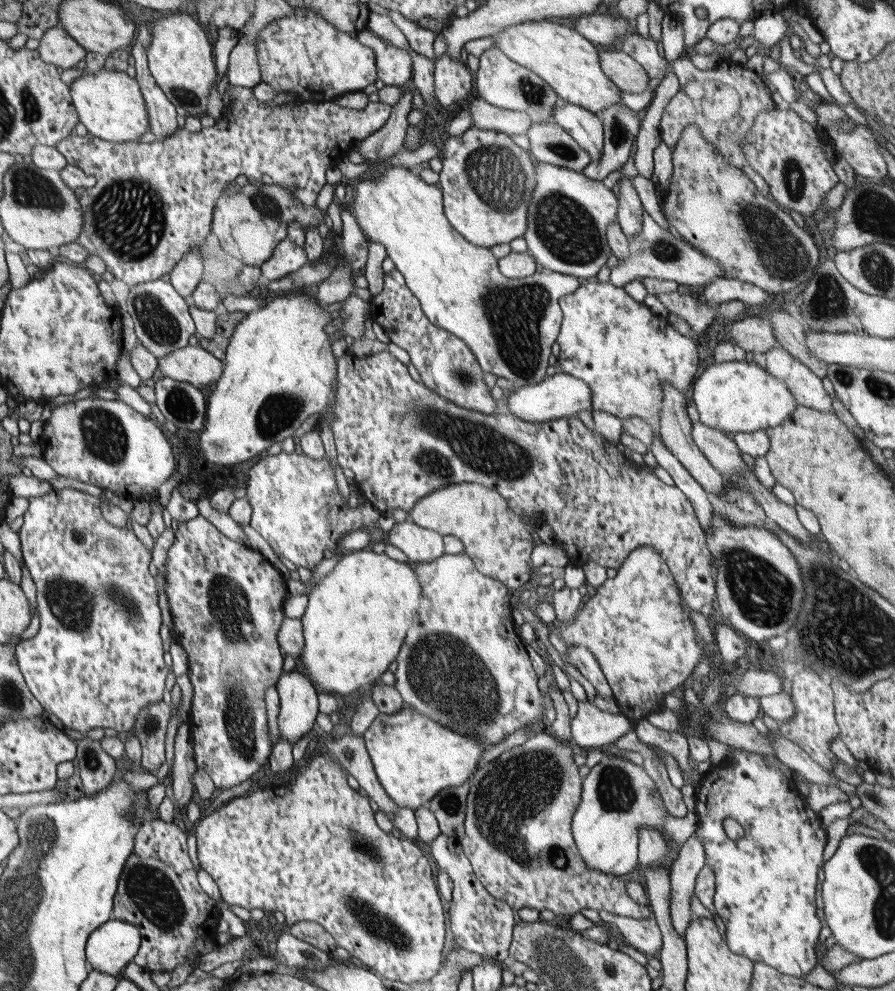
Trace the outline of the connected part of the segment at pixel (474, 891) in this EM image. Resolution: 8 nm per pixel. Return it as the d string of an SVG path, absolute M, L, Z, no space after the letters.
M440 833L430 844L430 854L436 860L438 868L447 872L454 887L450 903L450 928L455 934L454 940L461 948L496 960L507 960L509 946L513 939L513 928L518 918L516 911L503 900L489 893L478 880L469 858L462 852L458 842L448 835Z

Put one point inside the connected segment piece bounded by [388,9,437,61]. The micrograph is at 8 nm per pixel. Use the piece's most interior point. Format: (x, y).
(421, 40)

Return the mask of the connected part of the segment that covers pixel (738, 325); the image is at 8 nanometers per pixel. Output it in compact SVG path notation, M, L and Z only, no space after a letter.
M746 316L742 320L732 321L730 336L732 342L736 342L749 355L765 354L778 346L772 323L760 316Z

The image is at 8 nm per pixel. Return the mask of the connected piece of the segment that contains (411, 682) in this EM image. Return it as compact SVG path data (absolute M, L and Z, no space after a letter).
M465 553L444 554L432 562L411 563L411 567L414 570L414 574L416 574L416 578L418 578L418 582L420 582L420 586L422 586L423 598L420 600L416 618L414 618L416 624L412 624L414 628L407 632L407 638L404 639L402 650L398 653L396 660L398 668L394 674L396 676L394 688L400 692L406 704L414 707L423 715L429 716L432 720L437 721L438 724L444 725L446 728L452 728L454 732L461 735L470 735L479 741L486 741L489 746L498 744L517 730L533 727L540 721L543 712L542 699L537 686L540 678L535 674L526 646L524 646L521 637L514 629L515 625L511 618L513 597L508 594L508 588L502 582L482 575L476 569L474 562Z

